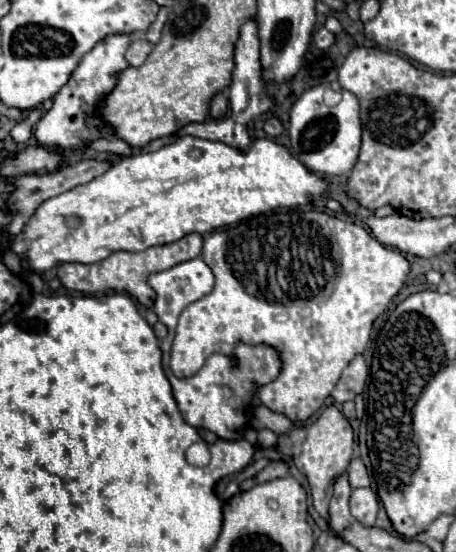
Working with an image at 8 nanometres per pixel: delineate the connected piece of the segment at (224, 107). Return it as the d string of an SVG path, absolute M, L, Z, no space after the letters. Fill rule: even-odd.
M218 93L218 95L212 99L210 115L212 115L214 119L222 119L226 113L228 113L228 97L226 97L224 93Z

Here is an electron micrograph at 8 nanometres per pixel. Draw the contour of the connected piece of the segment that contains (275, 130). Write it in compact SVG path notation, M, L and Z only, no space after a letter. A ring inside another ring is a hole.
M270 117L266 121L266 125L264 125L264 131L266 131L268 137L278 137L284 131L284 125L282 125L282 121L278 117Z

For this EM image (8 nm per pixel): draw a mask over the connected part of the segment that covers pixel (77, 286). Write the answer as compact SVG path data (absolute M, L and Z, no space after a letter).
M190 233L184 239L170 243L170 245L160 245L160 247L150 247L142 253L128 253L128 251L118 251L112 253L108 259L94 263L94 265L82 265L82 263L62 263L58 265L58 277L62 285L70 291L80 291L80 293L100 293L100 291L120 291L126 293L134 299L138 299L142 305L152 307L156 293L148 285L148 275L156 271L170 269L182 261L198 257L202 251L202 235L200 233Z

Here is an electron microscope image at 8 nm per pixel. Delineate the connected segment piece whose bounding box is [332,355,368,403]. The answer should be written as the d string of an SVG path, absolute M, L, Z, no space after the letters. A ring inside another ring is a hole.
M358 355L356 359L352 359L352 363L344 369L336 389L332 391L332 397L336 403L346 403L356 399L356 395L360 395L364 391L366 385L366 377L368 377L368 367L362 359L362 355Z

